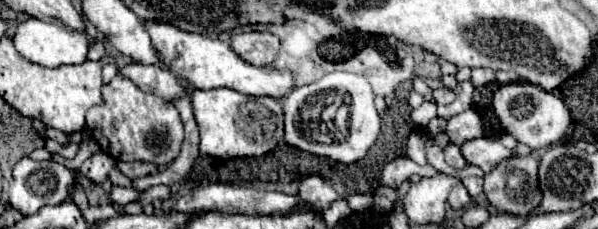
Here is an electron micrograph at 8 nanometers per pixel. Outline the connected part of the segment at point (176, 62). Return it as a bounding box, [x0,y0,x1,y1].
[143,22,295,98]

